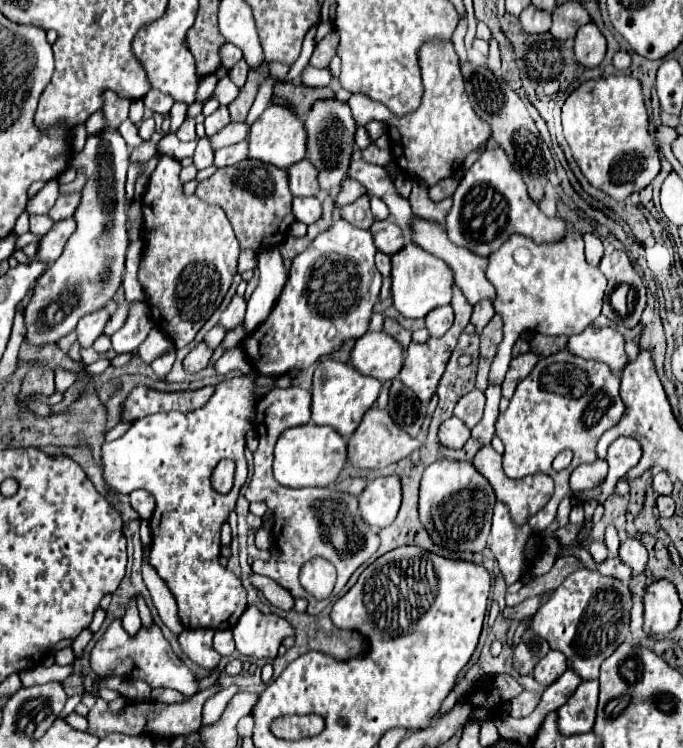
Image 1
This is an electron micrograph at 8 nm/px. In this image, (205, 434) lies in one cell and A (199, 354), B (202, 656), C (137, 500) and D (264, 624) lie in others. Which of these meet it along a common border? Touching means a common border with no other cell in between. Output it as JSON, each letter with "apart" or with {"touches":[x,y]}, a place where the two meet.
{"A":"apart","B":{"touches":[200,627]},"C":{"touches":[148,492]},"D":{"touches":[239,618]}}

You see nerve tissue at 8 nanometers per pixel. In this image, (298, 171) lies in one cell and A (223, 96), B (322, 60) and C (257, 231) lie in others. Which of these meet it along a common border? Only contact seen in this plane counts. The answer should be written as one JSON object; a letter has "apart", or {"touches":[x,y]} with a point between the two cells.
{"A":"apart","B":"apart","C":{"touches":[288,184]}}

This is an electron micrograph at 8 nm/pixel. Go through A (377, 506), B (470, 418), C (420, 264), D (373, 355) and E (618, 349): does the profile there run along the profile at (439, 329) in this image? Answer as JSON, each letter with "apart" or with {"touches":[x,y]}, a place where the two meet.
{"A":"apart","B":"apart","C":{"touches":[435,308]},"D":"apart","E":"apart"}

